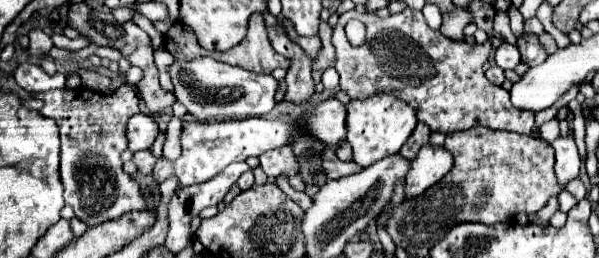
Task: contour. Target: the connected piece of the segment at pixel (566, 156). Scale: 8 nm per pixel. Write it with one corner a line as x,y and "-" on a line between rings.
573,135
569,137
557,137
557,141
551,143
555,149
555,177
559,187
567,187
569,181
579,177
581,169
581,157
577,153
577,145
573,141

